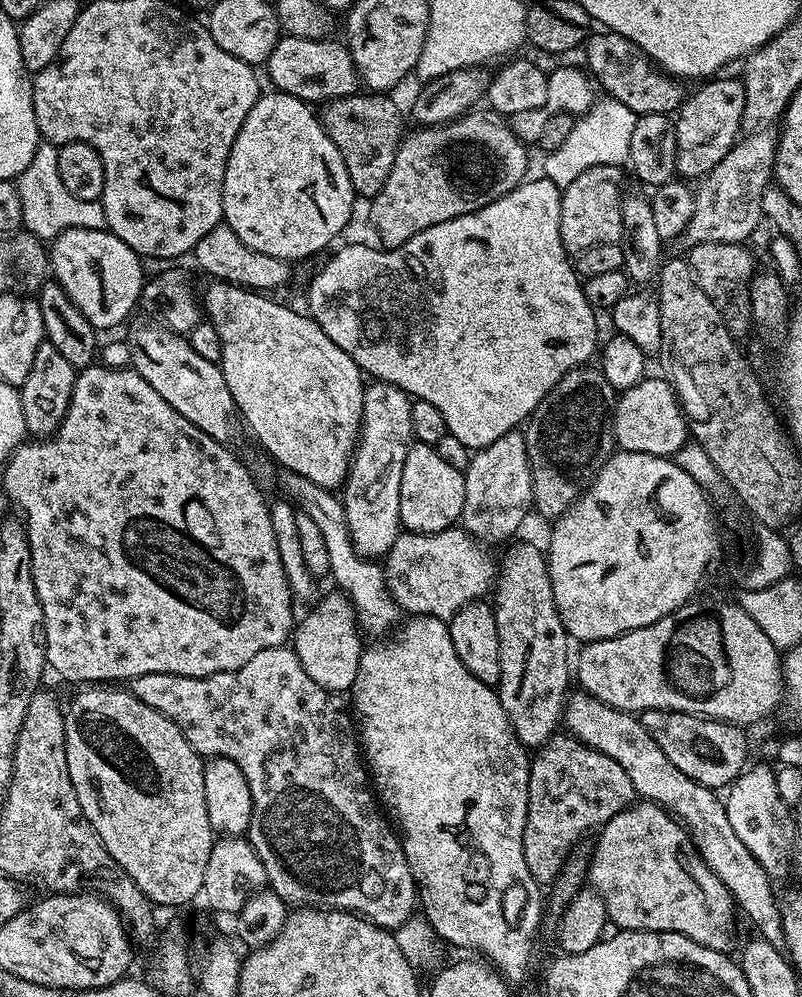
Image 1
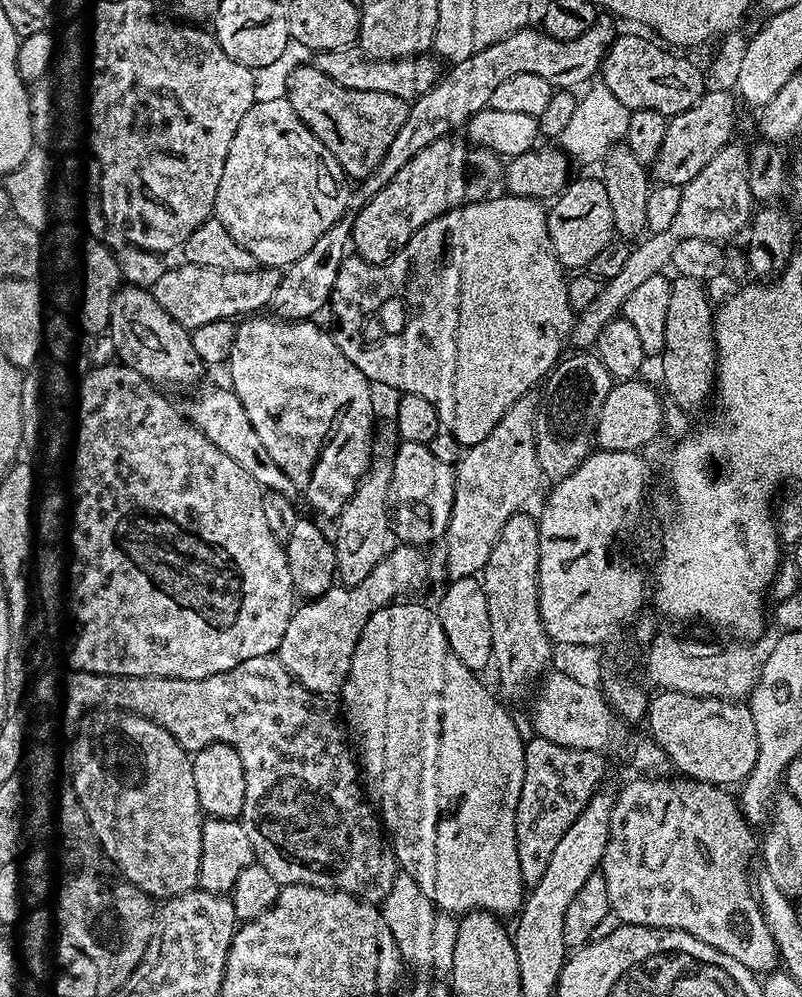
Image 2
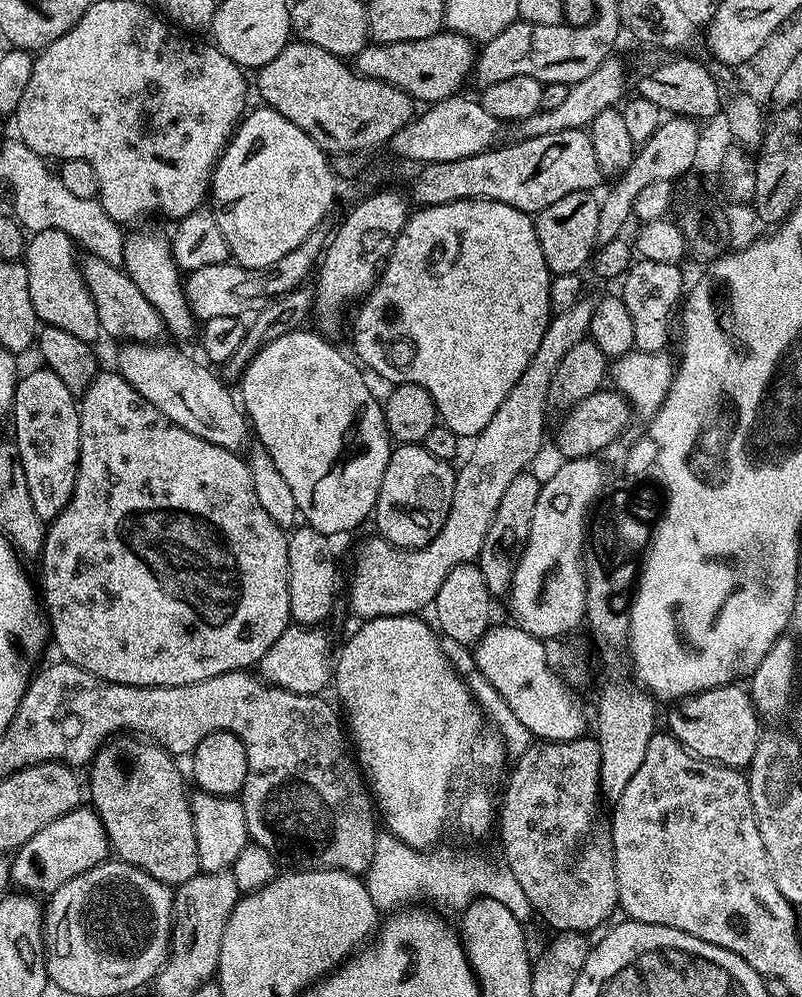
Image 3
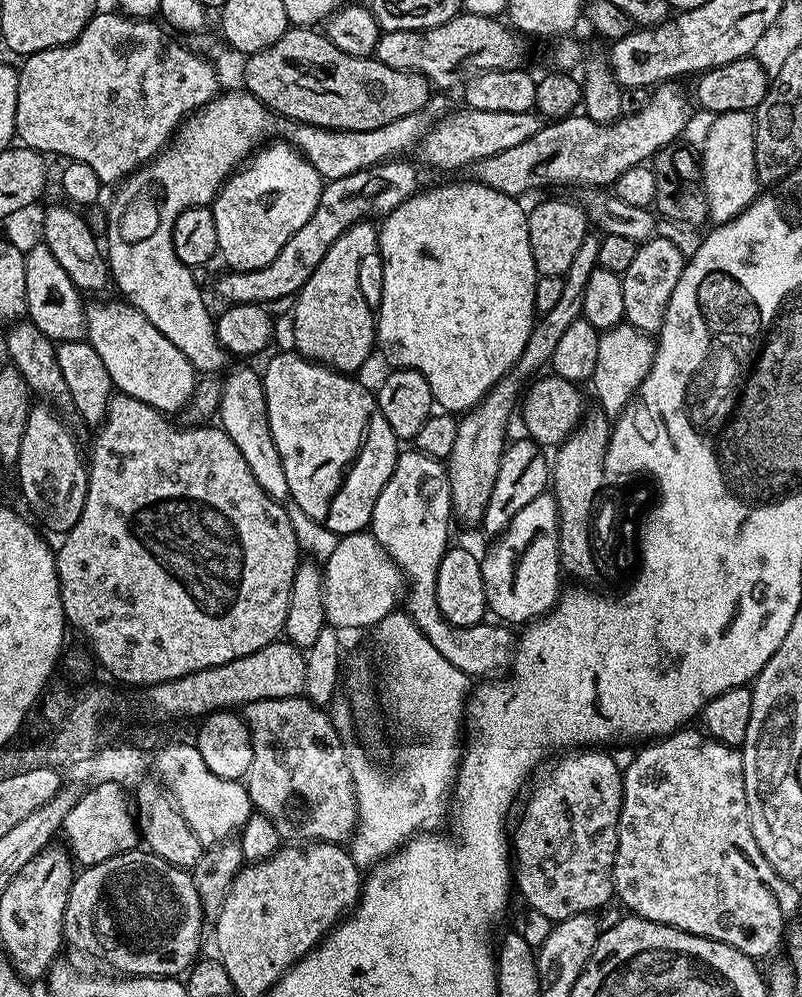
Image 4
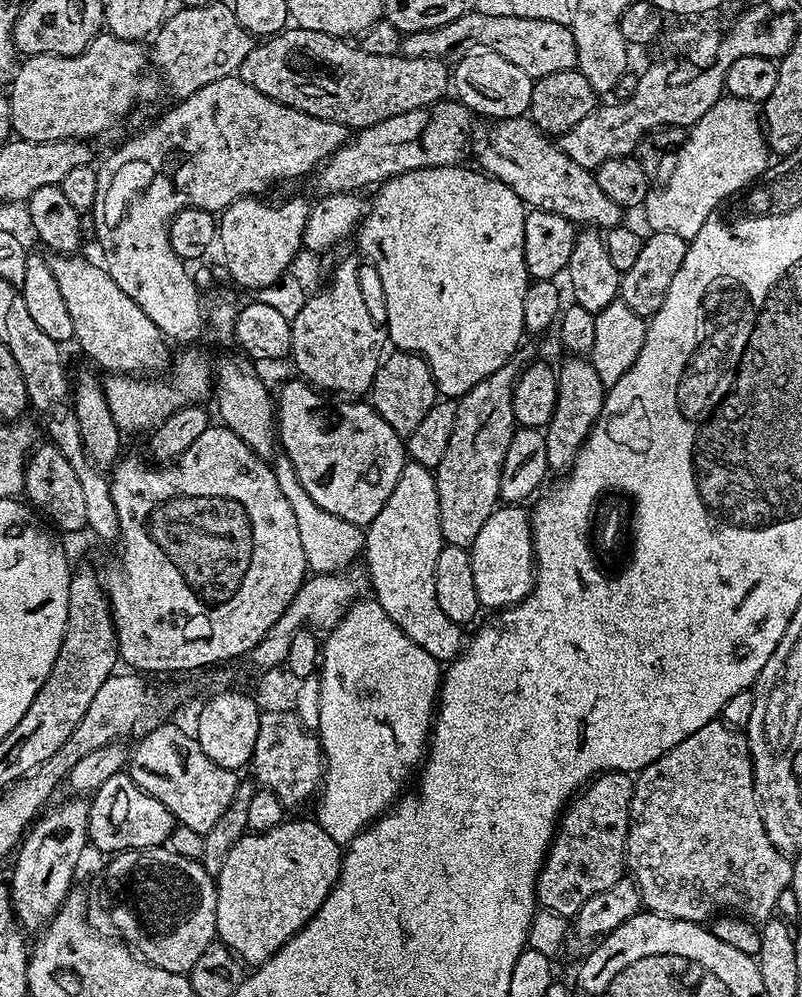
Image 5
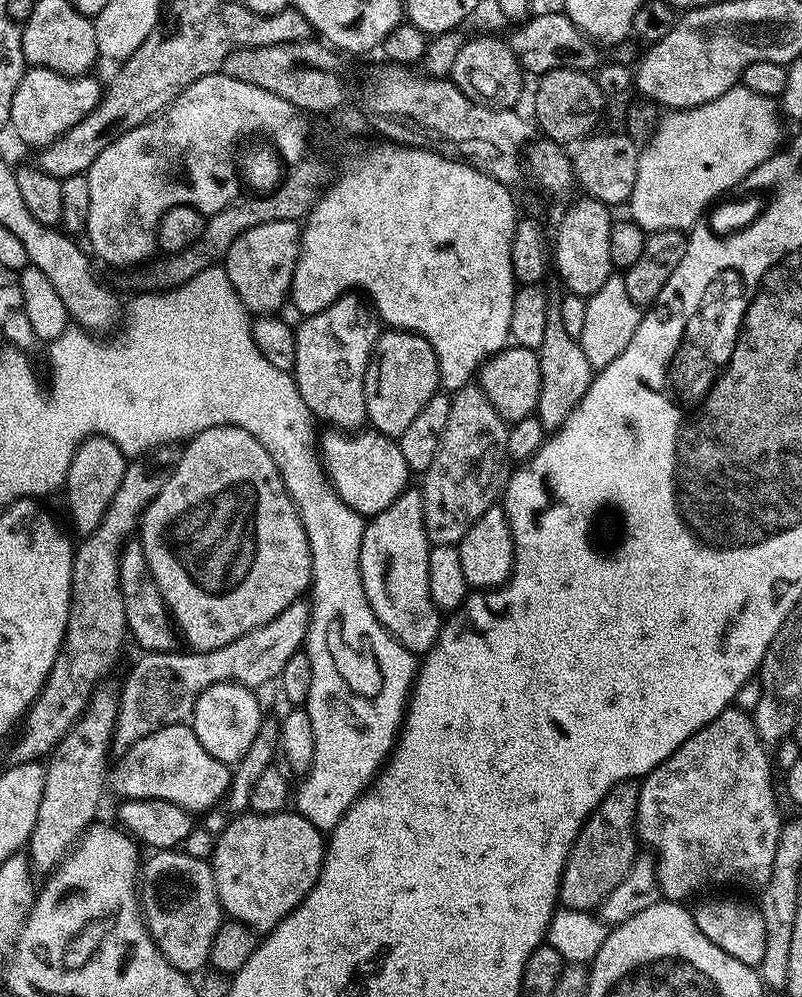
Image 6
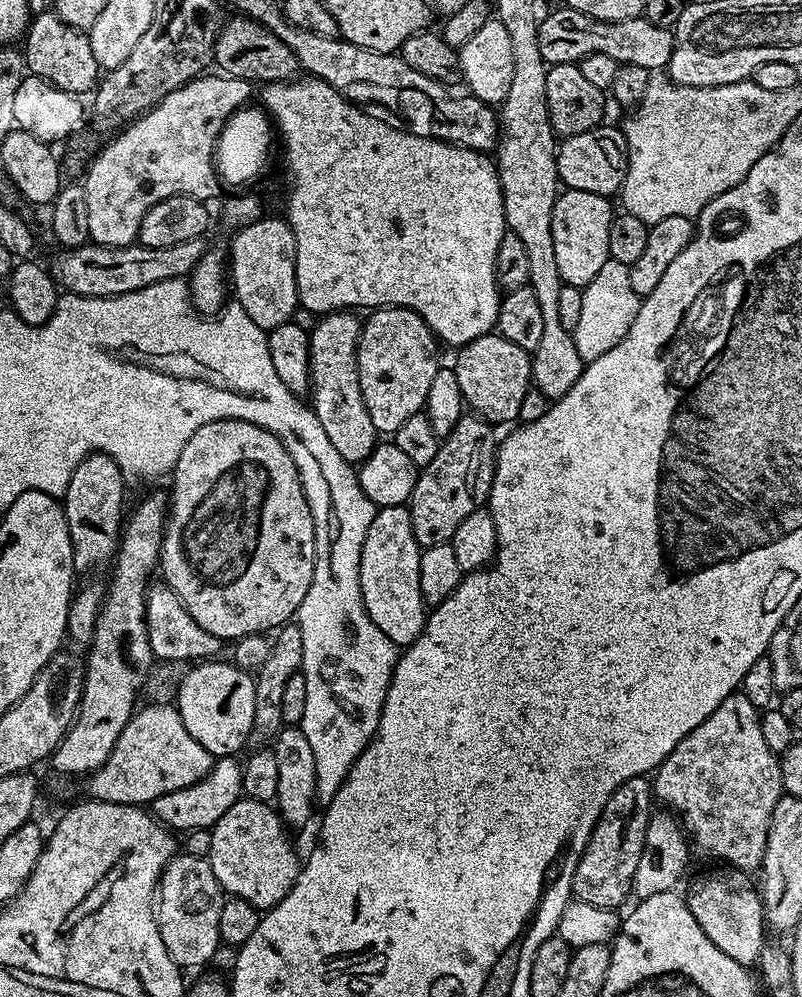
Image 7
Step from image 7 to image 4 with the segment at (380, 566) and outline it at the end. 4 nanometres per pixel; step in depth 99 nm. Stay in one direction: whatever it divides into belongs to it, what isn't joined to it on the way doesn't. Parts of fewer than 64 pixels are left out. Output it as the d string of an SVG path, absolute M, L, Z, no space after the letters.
M401 451L396 457L390 482L382 486L382 494L378 494L378 502L374 502L370 525L372 536L404 573L408 617L422 634L426 634L426 638L430 638L438 654L470 678L492 678L503 673L512 663L514 636L508 633L511 631L500 622L481 622L469 628L454 626L444 617L442 610L438 610L436 579L438 566L450 547L448 527L451 524L454 524L454 517L447 467L421 452Z

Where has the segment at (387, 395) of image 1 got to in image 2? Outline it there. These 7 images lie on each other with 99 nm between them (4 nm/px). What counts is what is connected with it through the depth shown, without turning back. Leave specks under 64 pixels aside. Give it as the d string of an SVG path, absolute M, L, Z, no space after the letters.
M377 435L375 437L375 452L372 458L372 465L369 466L368 473L360 480L360 485L348 500L348 505L341 510L338 519L335 521L335 524L337 523L336 536L334 532L336 575L339 583L345 588L358 586L372 573L374 566L378 566L378 562L382 562L382 558L386 558L394 547L394 533L390 515L390 497L392 494L392 475L394 474L394 462L392 459L396 457L397 445L395 443L392 444L393 437L391 435L389 436Z

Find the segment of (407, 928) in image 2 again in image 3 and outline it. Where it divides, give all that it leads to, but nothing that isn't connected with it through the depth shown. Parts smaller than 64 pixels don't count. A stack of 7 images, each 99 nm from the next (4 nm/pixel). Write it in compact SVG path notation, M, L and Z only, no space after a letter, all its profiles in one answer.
M393 834L377 835L372 861L366 873L368 893L377 909L396 910L411 905L408 903L419 896L424 900L433 900L444 908L457 910L467 908L469 902L478 896L489 896L503 904L521 899L520 887L507 864L495 864L484 856L443 856L440 852L432 851L436 850L412 848Z

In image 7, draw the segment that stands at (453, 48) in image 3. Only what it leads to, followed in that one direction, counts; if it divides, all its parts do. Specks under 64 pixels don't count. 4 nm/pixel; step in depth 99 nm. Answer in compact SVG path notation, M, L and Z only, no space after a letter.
M567 6L554 9L548 17L545 15L538 26L538 50L542 50L544 63L549 66L579 62L590 54L606 54L606 58L614 58L617 65L633 64L649 70L664 70L674 54L675 41L672 28L656 26L643 15L606 22L590 18L582 14L582 10Z

